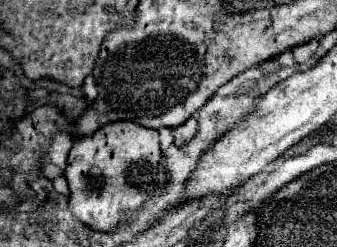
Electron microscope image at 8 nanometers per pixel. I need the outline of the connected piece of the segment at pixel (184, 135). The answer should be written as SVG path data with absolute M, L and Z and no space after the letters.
M189 118L185 124L181 124L181 126L173 128L175 144L177 144L177 146L187 144L187 142L189 142L189 140L195 136L195 132L197 132L197 120L195 120L195 118Z

